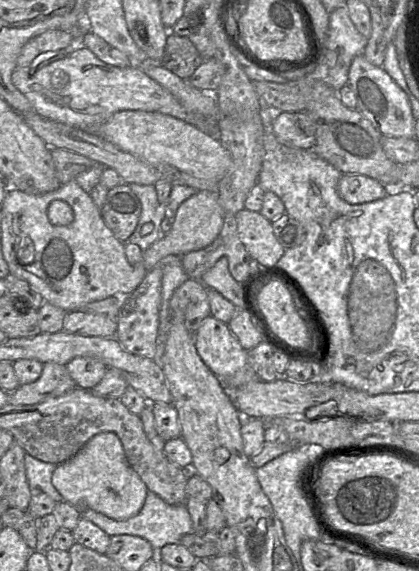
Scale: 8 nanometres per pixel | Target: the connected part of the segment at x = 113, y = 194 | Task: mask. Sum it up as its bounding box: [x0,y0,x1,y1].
[102,183,142,243]

